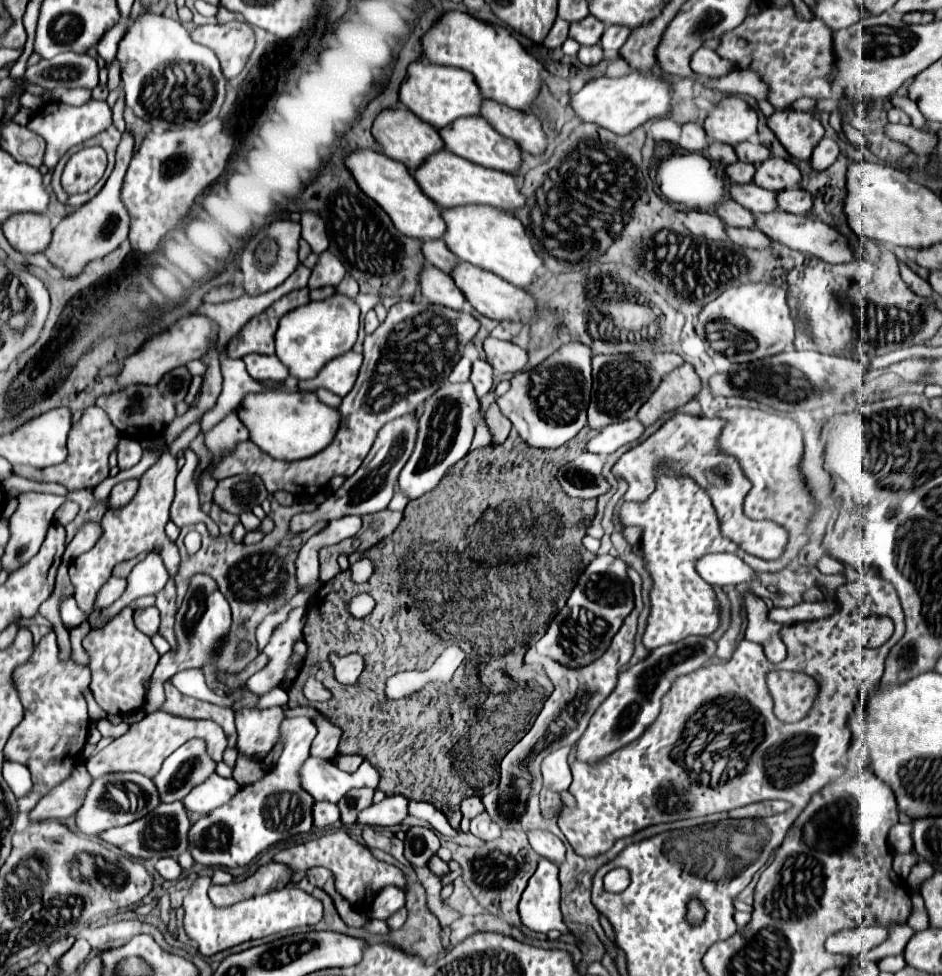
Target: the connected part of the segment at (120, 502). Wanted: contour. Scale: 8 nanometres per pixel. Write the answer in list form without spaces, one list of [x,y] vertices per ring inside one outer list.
[[[129,479],[129,481],[117,483],[109,495],[109,509],[123,507],[125,503],[129,503],[133,499],[133,495],[137,493],[137,489],[139,489],[139,479]]]

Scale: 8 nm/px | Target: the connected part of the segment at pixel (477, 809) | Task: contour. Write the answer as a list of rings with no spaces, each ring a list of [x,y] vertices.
[[[467,797],[467,799],[461,803],[461,813],[463,813],[463,817],[467,817],[467,819],[473,819],[473,817],[477,817],[477,815],[483,813],[483,811],[485,811],[485,807],[483,807],[483,803],[481,803],[479,797]]]

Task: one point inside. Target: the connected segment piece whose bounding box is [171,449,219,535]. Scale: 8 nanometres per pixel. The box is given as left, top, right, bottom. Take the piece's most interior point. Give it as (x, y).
(186, 509)

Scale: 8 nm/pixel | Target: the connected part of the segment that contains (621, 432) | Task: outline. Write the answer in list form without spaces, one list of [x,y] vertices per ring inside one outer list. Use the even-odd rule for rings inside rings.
[[[627,419],[627,421],[617,421],[607,427],[603,427],[595,437],[591,437],[585,445],[585,451],[597,453],[597,455],[609,455],[617,451],[623,445],[633,443],[639,439],[643,433],[643,423],[639,419]]]

